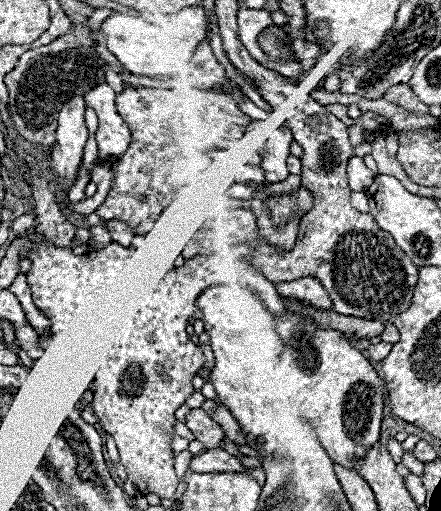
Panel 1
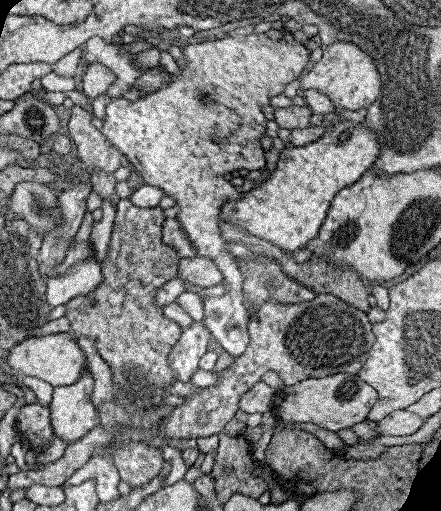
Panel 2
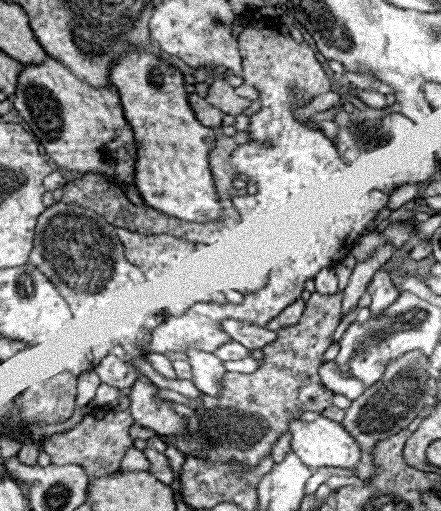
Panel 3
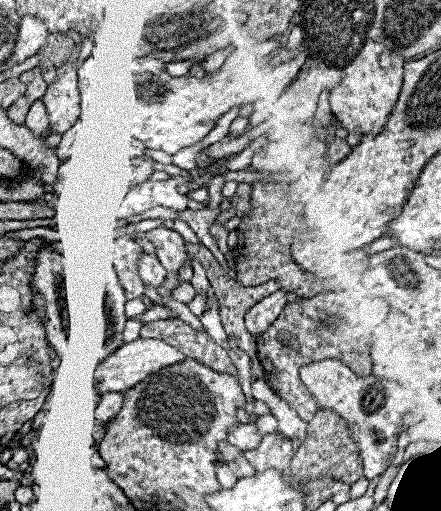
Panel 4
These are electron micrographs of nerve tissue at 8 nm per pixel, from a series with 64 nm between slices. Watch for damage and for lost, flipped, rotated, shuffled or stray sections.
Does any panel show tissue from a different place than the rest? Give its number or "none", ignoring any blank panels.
none

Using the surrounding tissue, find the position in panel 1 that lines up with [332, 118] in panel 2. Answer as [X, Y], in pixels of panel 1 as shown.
[237, 454]

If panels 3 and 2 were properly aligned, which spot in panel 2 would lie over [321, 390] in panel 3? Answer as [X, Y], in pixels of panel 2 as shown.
[93, 305]

